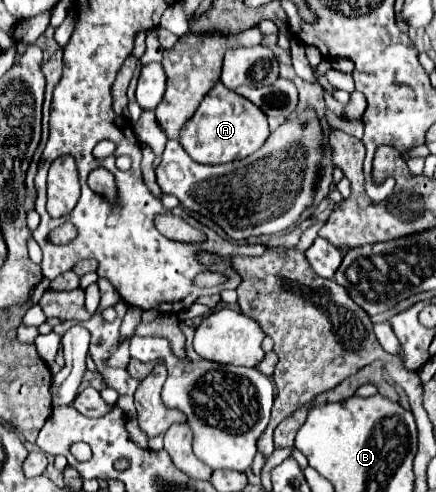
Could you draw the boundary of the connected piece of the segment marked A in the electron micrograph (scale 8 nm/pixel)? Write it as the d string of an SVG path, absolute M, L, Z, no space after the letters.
M219 82L205 94L195 116L185 124L185 130L181 130L181 146L199 164L225 164L257 152L267 136L269 126L265 114Z

